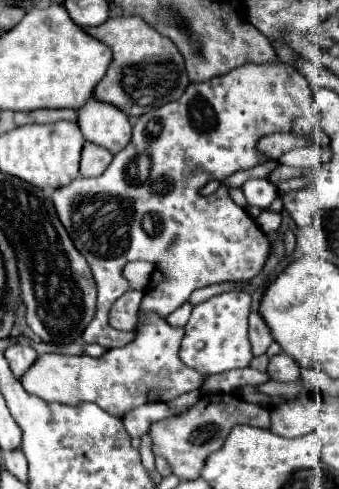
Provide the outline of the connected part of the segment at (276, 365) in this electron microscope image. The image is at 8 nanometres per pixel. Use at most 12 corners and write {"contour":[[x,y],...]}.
{"contour":[[287,354],[269,360],[267,374],[279,382],[299,380],[301,368]]}

